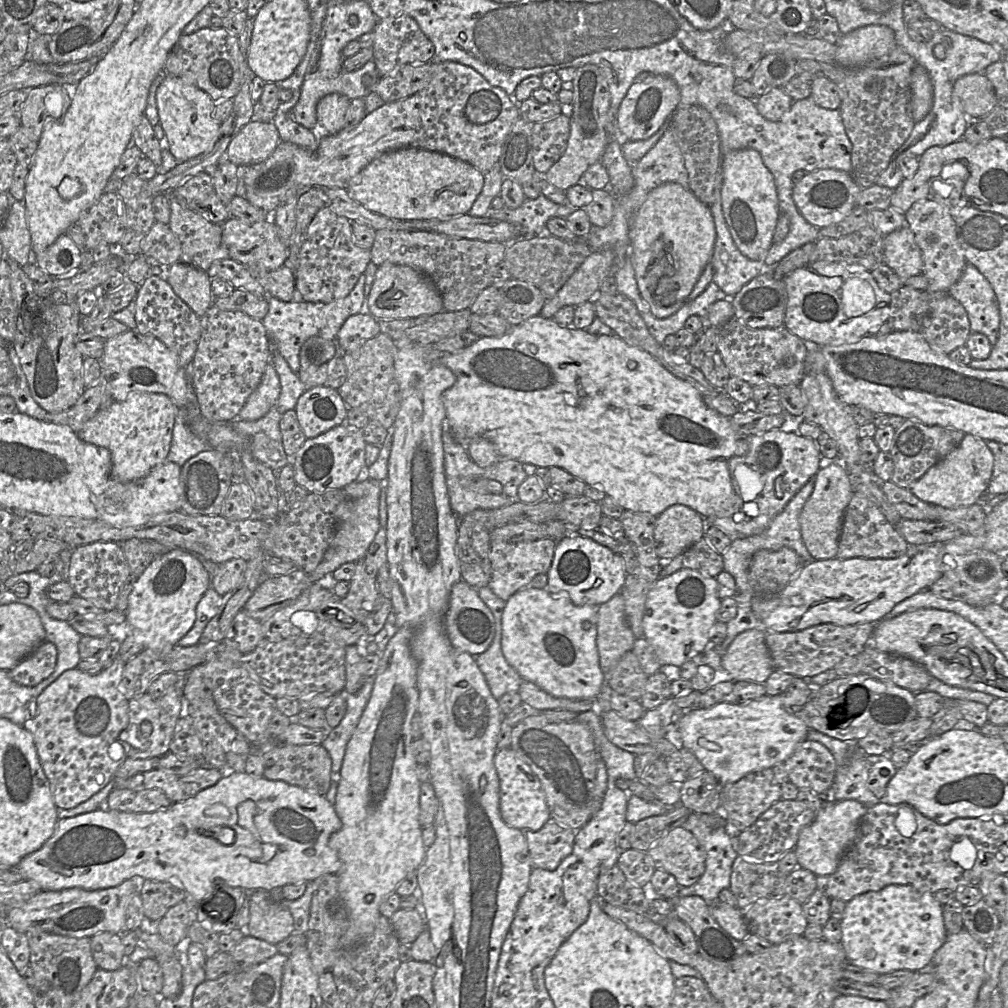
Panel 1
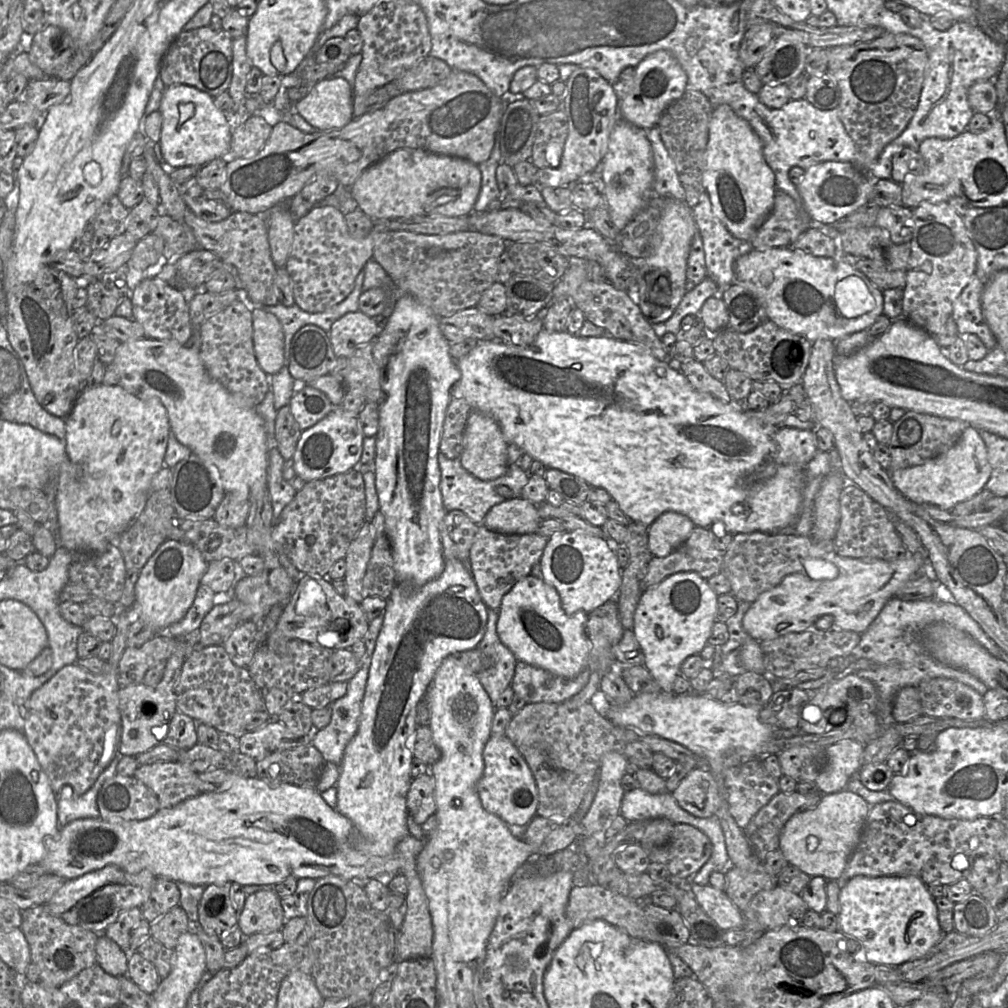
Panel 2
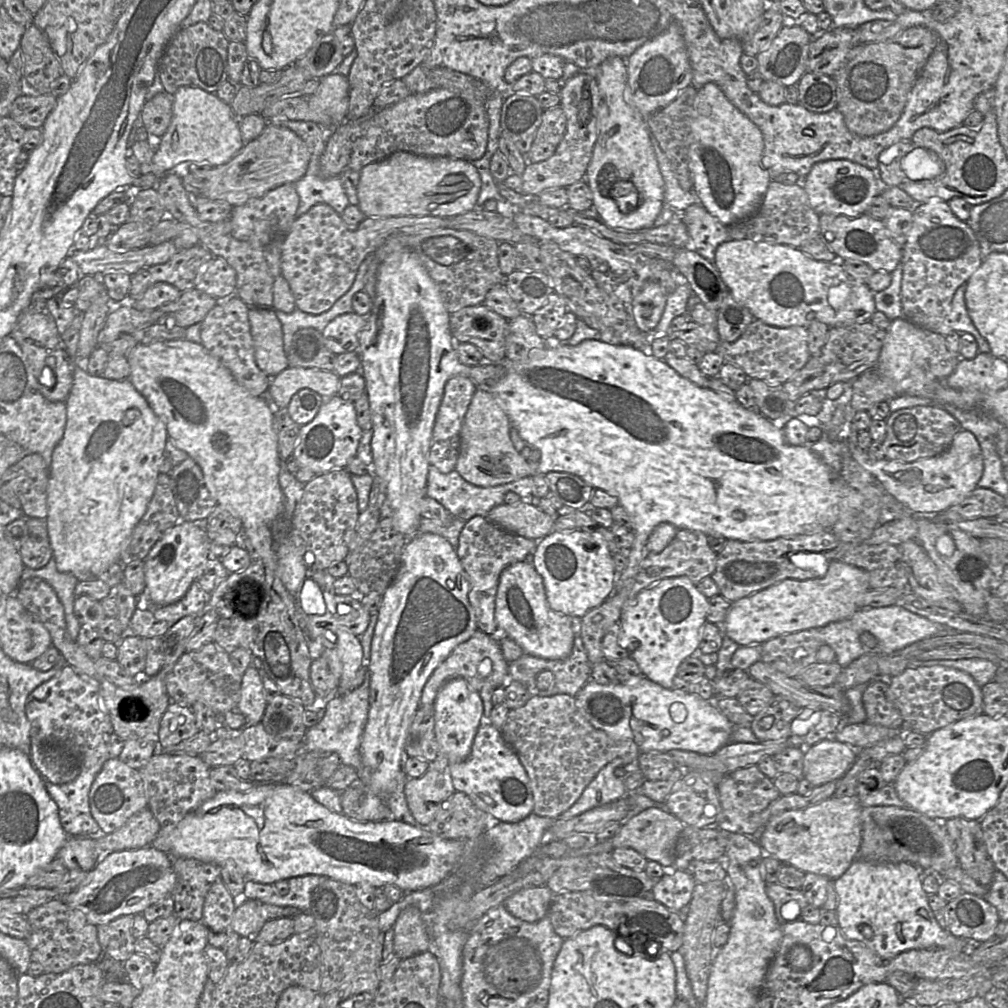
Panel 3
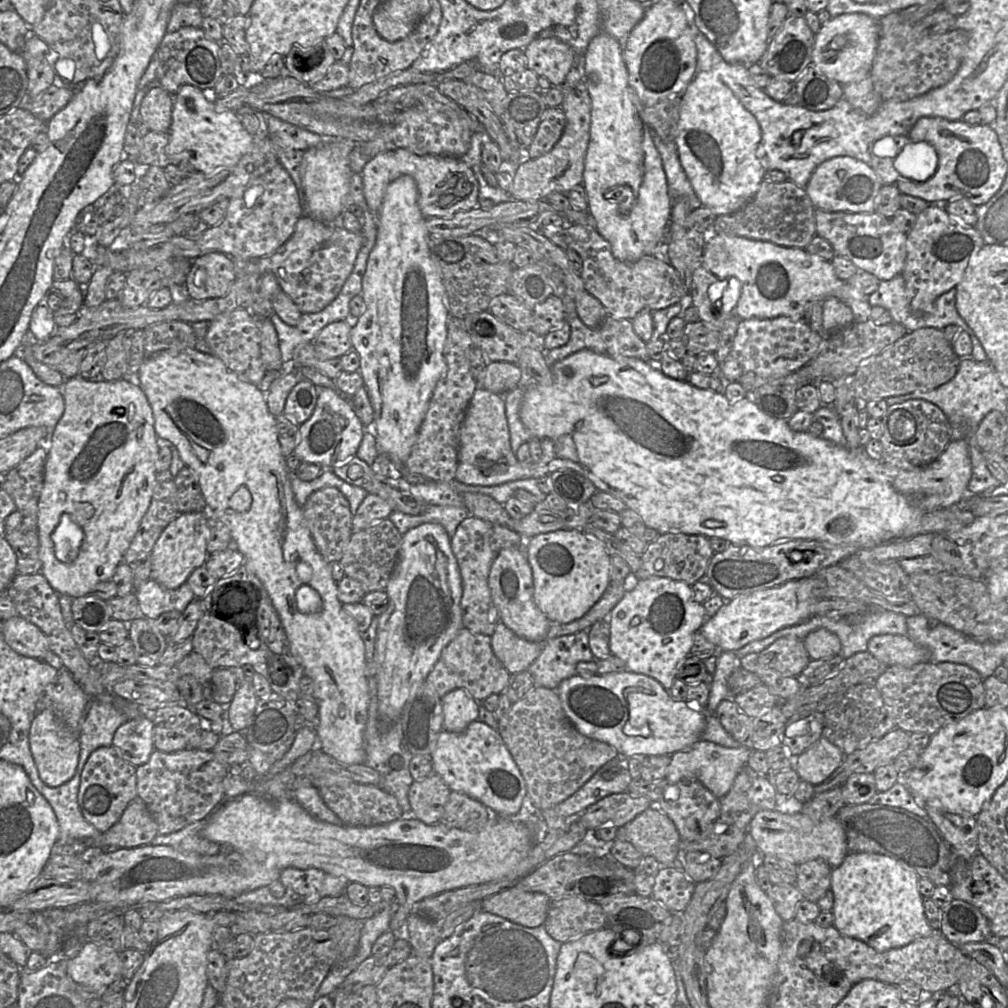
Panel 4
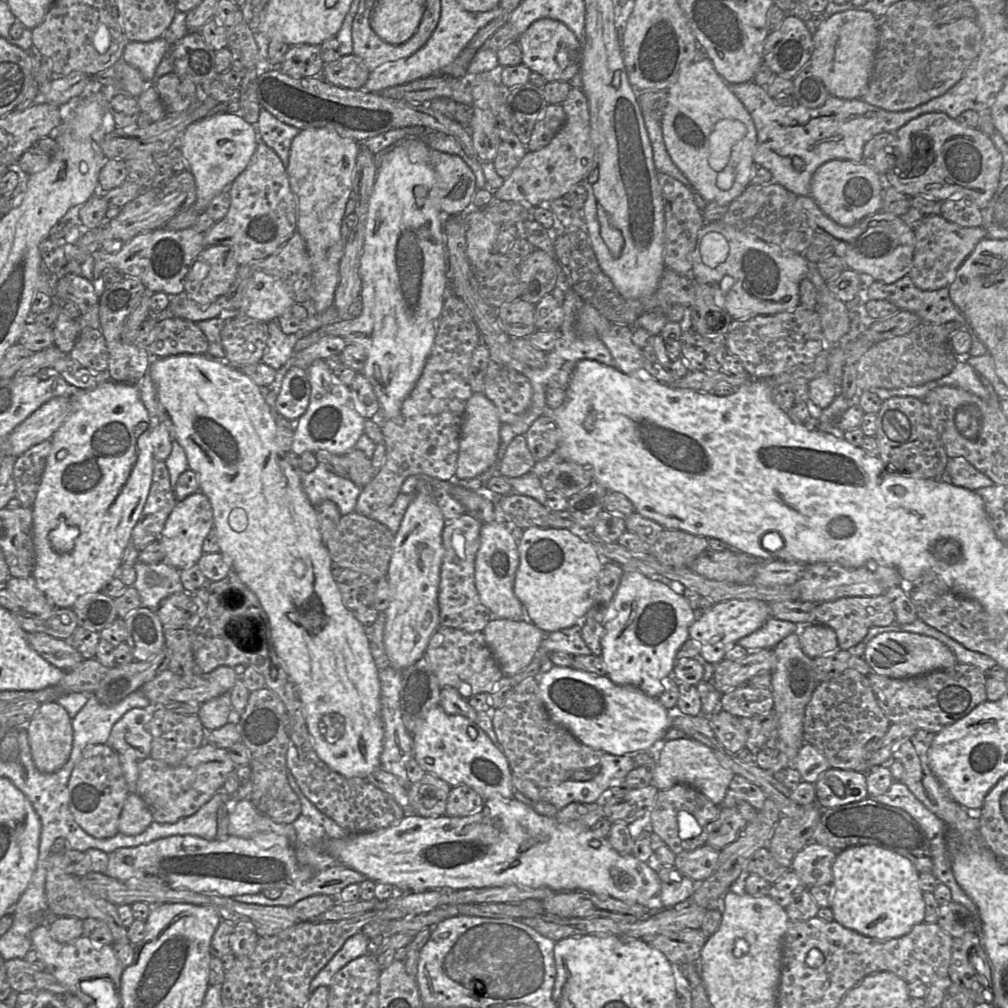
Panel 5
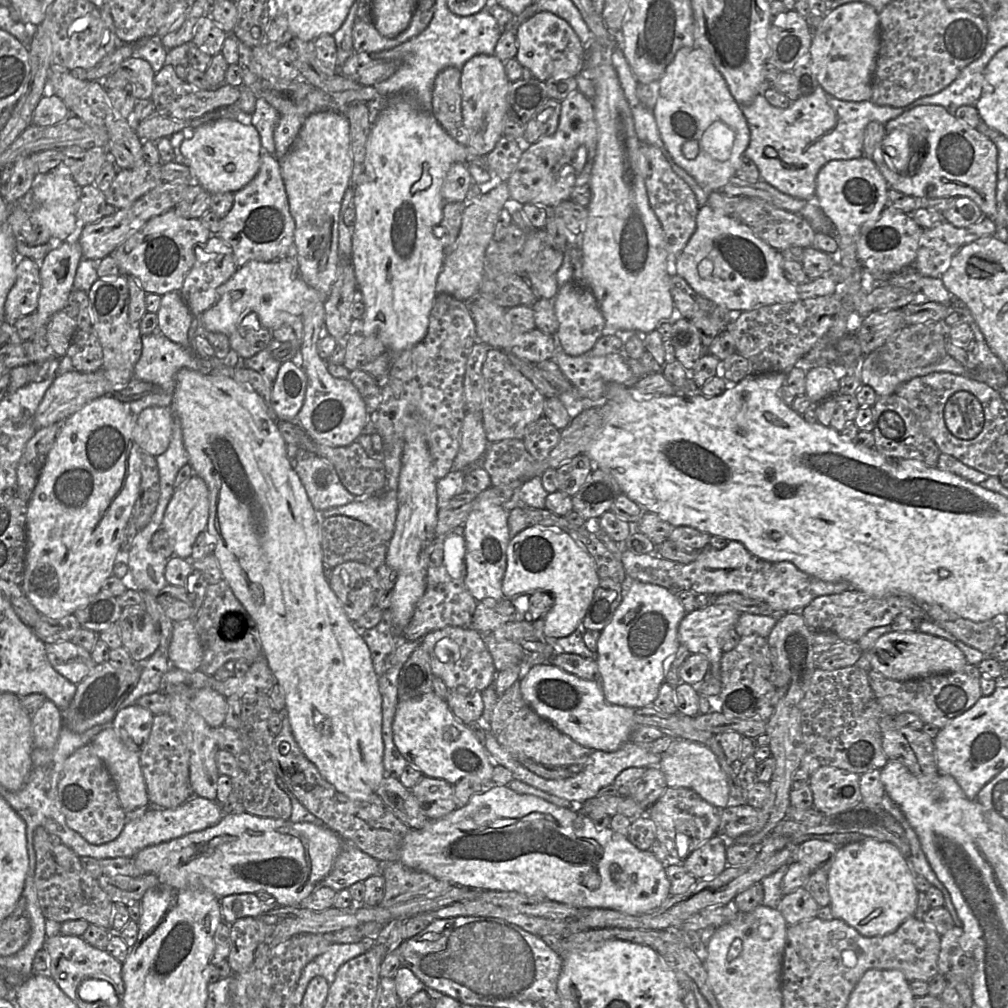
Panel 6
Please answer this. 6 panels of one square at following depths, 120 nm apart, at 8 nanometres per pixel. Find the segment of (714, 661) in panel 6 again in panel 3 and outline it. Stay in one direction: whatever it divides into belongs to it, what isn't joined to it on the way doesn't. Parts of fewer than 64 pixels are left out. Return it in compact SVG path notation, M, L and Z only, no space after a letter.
M822 560L814 562L815 576L812 578L784 579L731 603L722 622L725 635L740 646L749 646L850 618L858 610L859 598L870 590L869 575L863 569L838 560Z

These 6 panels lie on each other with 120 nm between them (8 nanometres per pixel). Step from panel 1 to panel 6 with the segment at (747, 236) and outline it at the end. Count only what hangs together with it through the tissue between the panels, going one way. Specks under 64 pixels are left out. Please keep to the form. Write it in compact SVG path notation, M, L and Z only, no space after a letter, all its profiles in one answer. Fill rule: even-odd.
M684 47L677 51L658 81L658 96L652 112L665 148L673 161L691 175L704 191L720 191L735 177L741 158L750 143L750 130L741 106L704 50ZM686 142L696 142L698 145L698 155L694 159L683 155L682 146Z

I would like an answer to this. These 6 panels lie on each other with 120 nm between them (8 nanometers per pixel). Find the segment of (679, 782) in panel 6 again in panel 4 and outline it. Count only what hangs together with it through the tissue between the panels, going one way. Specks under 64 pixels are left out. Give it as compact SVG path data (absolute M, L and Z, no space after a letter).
M700 739L691 747L671 755L665 779L668 783L675 783L683 778L695 779L720 799L729 792L738 772L747 764L751 751L748 744L736 748L726 748Z

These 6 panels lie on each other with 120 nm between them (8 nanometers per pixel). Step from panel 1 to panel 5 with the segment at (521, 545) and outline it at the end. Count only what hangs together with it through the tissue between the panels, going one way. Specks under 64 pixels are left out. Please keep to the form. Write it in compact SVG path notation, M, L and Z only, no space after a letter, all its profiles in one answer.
M463 514L445 524L442 532L444 555L440 567L438 606L440 627L455 628L468 633L483 632L492 613L483 605L475 586L475 558L480 547L482 522Z

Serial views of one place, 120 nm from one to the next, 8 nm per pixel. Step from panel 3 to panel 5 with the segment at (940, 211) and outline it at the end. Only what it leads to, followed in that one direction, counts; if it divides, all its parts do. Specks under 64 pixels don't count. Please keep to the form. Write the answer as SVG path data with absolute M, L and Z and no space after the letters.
M940 214L926 216L915 230L915 249L912 268L909 272L913 284L923 291L948 287L955 279L957 270L972 253L976 245L987 237L981 227L961 227L947 221Z

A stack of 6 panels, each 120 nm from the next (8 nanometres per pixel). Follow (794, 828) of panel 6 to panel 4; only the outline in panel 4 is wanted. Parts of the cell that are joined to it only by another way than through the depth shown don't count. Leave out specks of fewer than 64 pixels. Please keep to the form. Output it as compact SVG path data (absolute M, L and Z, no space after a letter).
M869 802L846 804L837 812L836 817L845 830L849 853L886 855L903 861L912 867L919 877L930 879L936 886L951 886L951 869L959 855L943 838L932 820L904 808Z

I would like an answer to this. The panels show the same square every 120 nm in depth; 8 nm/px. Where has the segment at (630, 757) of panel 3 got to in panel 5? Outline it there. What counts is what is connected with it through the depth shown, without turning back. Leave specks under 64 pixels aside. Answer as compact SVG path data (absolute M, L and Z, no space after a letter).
M527 678L509 691L504 704L491 711L492 725L512 775L547 787L570 780L575 771L600 762L603 751L584 745L554 722L541 699L536 678Z

